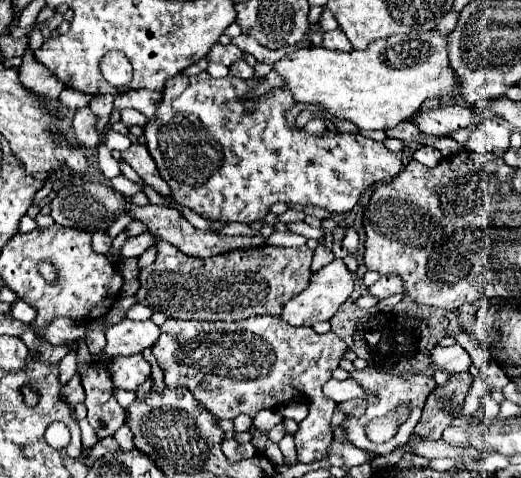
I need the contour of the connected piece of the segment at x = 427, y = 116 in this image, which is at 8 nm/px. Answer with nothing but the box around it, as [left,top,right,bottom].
[410,104,482,136]

